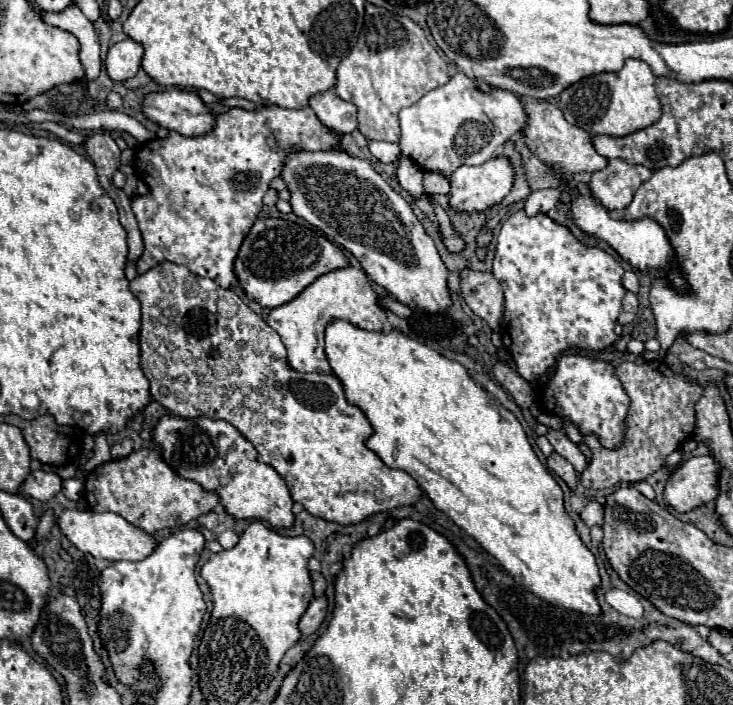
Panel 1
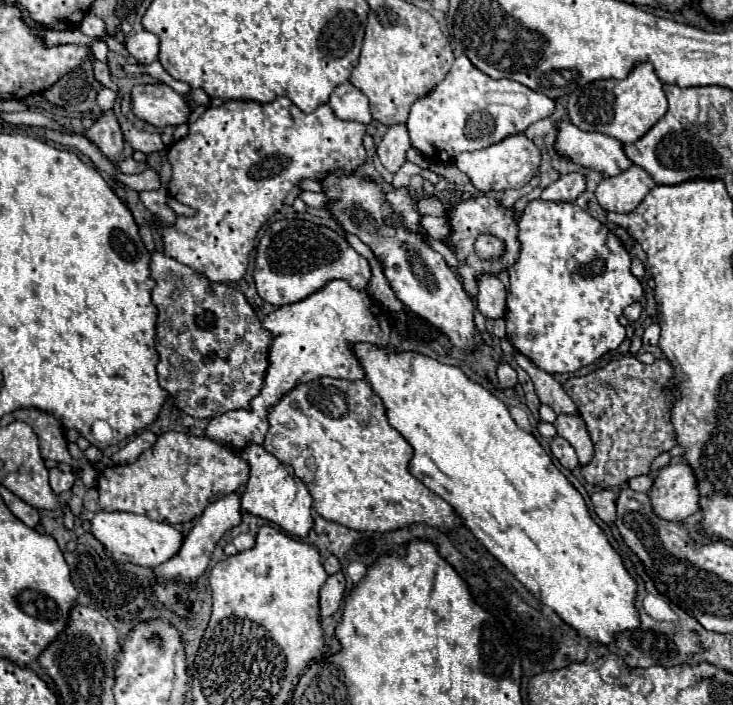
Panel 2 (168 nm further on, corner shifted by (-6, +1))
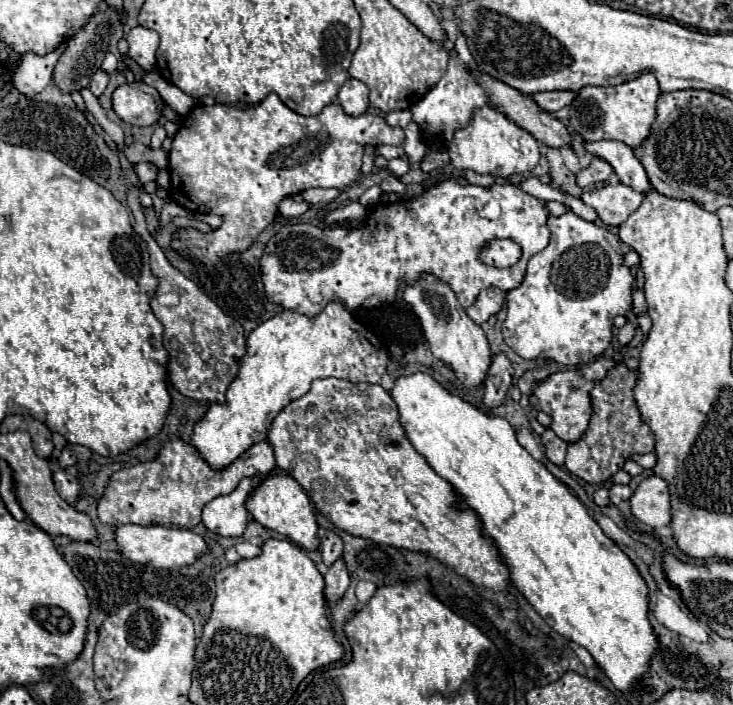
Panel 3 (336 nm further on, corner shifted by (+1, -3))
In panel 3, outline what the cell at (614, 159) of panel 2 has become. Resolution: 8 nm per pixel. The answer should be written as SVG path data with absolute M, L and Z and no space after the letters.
M595 141L595 143L585 143L585 147L595 157L603 157L605 161L609 161L621 183L631 185L631 189L635 189L637 193L643 193L643 195L653 191L653 185L647 177L645 167L635 157L635 153L629 145L619 143L619 141Z

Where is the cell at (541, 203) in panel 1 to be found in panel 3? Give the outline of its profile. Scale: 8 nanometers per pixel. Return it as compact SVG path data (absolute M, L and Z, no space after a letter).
M595 157L587 169L577 173L577 183L579 183L579 187L587 187L589 183L607 181L611 175L613 175L613 167L605 159Z

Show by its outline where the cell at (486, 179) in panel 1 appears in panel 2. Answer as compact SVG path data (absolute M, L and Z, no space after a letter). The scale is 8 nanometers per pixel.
M518 133L514 137L506 137L506 141L500 141L498 145L492 145L490 149L482 149L478 153L462 153L456 157L454 163L470 177L472 185L482 193L522 189L538 171L540 151L528 137Z

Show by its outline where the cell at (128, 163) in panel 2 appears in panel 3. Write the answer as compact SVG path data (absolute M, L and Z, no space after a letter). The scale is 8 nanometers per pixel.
M139 163L137 165L137 177L141 183L149 183L149 181L155 181L159 175L159 169L151 163Z

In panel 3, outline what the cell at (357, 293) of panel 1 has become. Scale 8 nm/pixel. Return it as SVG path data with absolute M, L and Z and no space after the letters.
M339 301L329 303L317 317L307 317L295 311L283 311L249 333L247 353L243 355L243 359L239 359L239 371L225 391L225 403L209 405L203 419L195 425L189 443L199 451L199 455L207 461L211 469L225 469L251 445L267 439L267 431L277 413L291 401L305 395L313 379L339 377L351 383L381 383L389 361L389 353L381 351L381 343L375 341L375 337L363 325L355 323L353 315Z

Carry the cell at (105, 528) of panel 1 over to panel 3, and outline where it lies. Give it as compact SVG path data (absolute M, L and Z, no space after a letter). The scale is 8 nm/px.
M119 525L117 527L117 541L123 555L131 561L139 561L143 565L151 565L155 569L179 569L185 565L195 563L205 553L209 553L209 545L205 539L193 531L177 529L177 527L163 527L163 525Z

